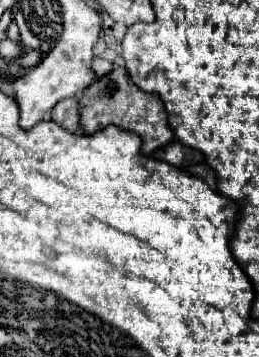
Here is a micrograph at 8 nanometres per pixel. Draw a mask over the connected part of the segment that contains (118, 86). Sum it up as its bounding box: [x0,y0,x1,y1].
[80,67,174,155]

